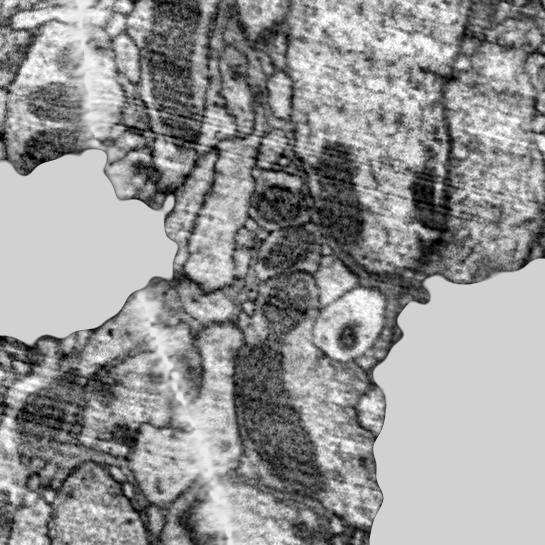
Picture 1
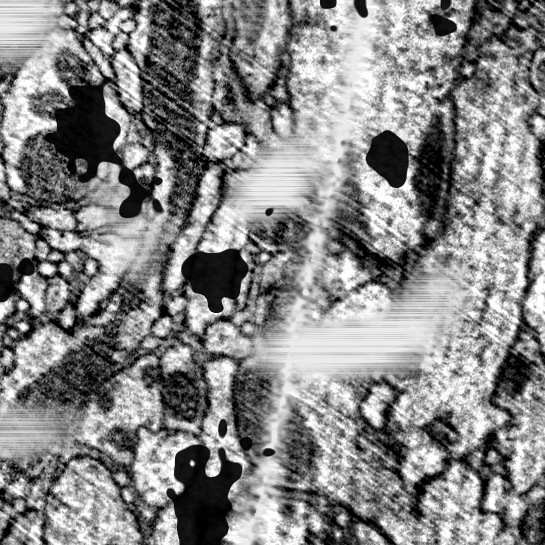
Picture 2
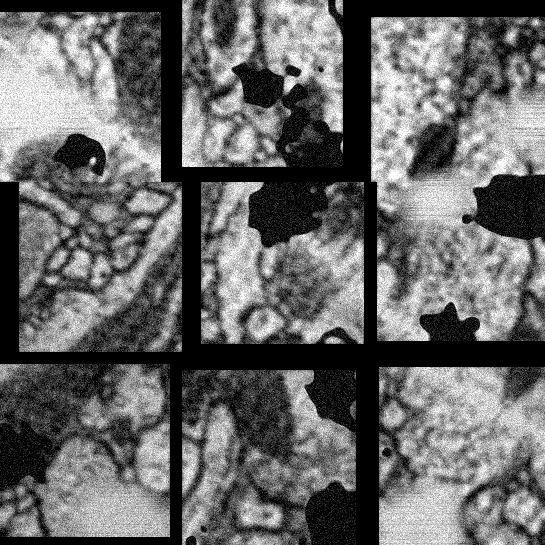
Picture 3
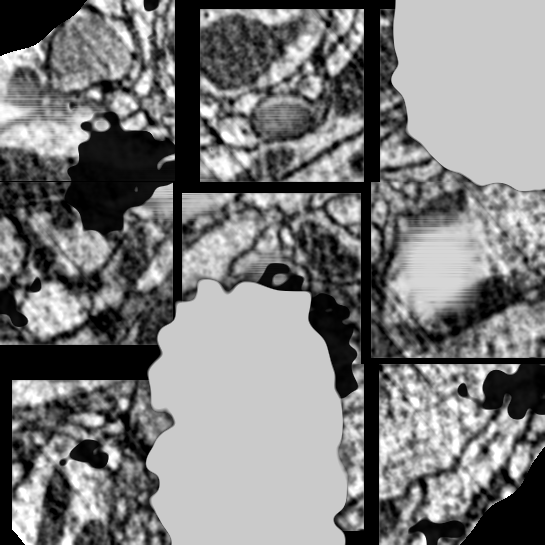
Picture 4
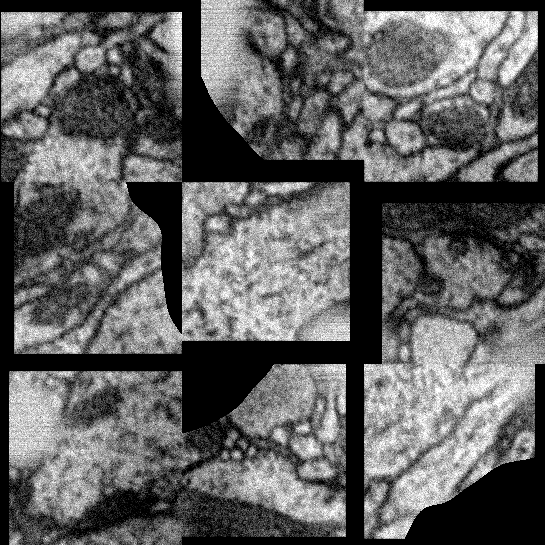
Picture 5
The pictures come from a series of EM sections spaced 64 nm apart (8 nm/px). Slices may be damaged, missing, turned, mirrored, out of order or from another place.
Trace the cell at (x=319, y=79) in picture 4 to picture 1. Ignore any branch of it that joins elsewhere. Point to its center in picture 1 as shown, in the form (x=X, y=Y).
(x=131, y=138)

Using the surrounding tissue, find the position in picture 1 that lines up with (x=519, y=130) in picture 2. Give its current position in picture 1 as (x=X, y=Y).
(x=514, y=130)

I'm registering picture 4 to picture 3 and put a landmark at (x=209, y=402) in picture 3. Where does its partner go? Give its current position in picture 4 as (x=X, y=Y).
(x=134, y=287)

